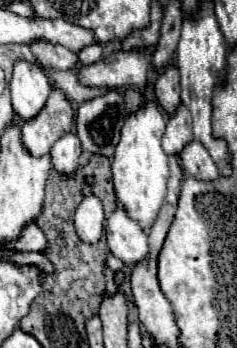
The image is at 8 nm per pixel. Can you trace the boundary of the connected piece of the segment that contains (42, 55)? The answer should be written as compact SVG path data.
M35 39L35 43L29 43L29 49L43 67L51 67L55 71L73 69L77 61L77 55L73 51L65 49L63 45L47 43L45 39Z

